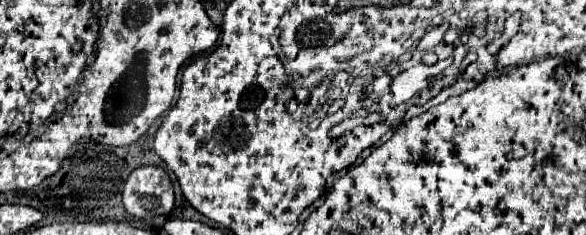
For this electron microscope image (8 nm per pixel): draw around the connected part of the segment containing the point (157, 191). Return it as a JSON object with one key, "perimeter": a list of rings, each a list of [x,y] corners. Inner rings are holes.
{"perimeter":[[[161,166],[135,168],[123,188],[125,210],[135,218],[169,214],[173,208],[173,184]]]}

